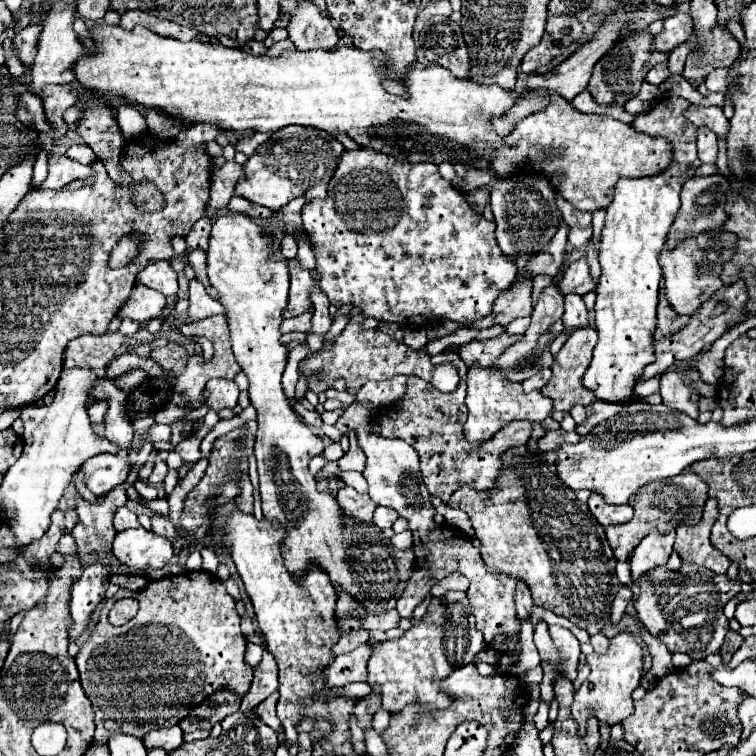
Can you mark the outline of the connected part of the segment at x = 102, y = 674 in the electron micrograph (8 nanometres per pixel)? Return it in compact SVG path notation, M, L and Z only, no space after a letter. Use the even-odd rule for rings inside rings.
M186 571L182 575L172 575L172 577L164 577L164 579L158 579L158 581L150 581L142 591L136 591L136 593L132 593L128 589L120 589L112 599L104 601L104 609L100 613L98 623L94 625L90 637L84 641L84 645L80 647L80 651L76 655L76 665L78 665L78 673L80 673L80 681L82 681L84 693L92 701L92 707L94 707L94 721L96 721L96 737L94 737L94 741L96 743L106 743L106 737L108 737L110 731L122 731L122 733L130 733L130 735L136 735L138 739L142 739L142 733L148 733L150 729L158 727L158 705L160 703L194 707L194 705L202 703L208 695L212 695L214 691L218 691L222 687L228 687L234 693L244 695L248 691L250 683L252 683L252 667L246 663L244 651L246 651L246 639L240 633L240 617L234 611L234 599L228 595L226 587L222 585L222 581L216 575L206 573L206 571ZM122 597L134 597L134 599L138 599L140 601L140 609L138 609L138 613L126 625L114 627L108 621L108 611L114 605L114 601L118 601Z

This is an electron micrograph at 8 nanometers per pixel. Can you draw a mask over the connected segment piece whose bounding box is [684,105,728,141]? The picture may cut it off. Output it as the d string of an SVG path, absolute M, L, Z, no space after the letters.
M690 105L684 111L686 119L694 123L696 127L708 127L718 135L720 141L726 139L728 135L728 119L724 117L720 107L702 107L702 105Z

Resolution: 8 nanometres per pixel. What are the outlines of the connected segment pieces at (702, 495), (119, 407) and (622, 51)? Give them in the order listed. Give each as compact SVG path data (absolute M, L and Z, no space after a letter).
M684 471L682 475L676 475L674 479L666 481L654 481L650 485L646 485L636 497L630 499L630 505L634 507L634 517L628 523L620 523L620 525L610 525L606 527L606 537L610 547L614 549L616 559L626 561L628 555L632 553L632 549L640 543L640 539L652 529L658 527L660 531L670 531L674 527L678 527L680 523L686 525L694 525L700 521L702 511L704 511L704 503L708 499L708 487L702 481L700 475L694 475L694 471Z
M102 379L94 385L92 397L108 401L108 411L104 417L106 439L118 447L129 447L134 429L128 417L128 393L118 389L110 379Z
M646 29L622 33L622 39L618 39L614 47L594 65L594 73L588 83L588 91L592 93L592 97L598 103L616 103L616 105L624 105L628 99L632 99L640 91L646 73L654 65L666 63L670 57L670 53L652 51L652 43L654 35L650 35Z

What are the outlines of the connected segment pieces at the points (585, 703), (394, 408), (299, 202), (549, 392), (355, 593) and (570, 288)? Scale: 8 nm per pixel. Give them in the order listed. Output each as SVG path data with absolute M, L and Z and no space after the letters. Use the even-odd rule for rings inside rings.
M622 631L610 639L608 651L604 655L590 655L588 665L592 671L588 679L580 685L580 689L574 693L574 703L572 703L572 717L578 723L580 735L586 733L586 719L590 715L598 717L598 721L604 721L608 725L620 723L622 719L632 715L634 711L632 691L640 685L640 679L644 673L642 671L644 651L632 633Z
M450 351L444 353L443 361L454 361L454 365L458 367L458 371L460 371L458 389L454 393L446 395L446 393L436 391L436 387L430 387L424 379L410 375L406 397L376 413L374 431L382 437L394 435L394 437L410 443L420 455L420 471L422 471L422 479L424 479L430 495L440 497L444 503L448 503L452 493L462 483L468 483L474 489L492 487L492 481L496 479L496 475L502 467L500 453L506 451L508 447L528 443L528 439L532 435L532 423L526 423L526 421L508 423L506 427L502 427L502 431L498 431L498 435L494 435L494 439L488 439L486 443L482 443L482 447L474 447L474 443L470 443L462 433L462 425L468 415L466 405L464 405L468 366L466 363L462 363L460 355L450 353Z
M294 199L292 203L288 203L284 209L278 211L278 217L284 221L286 225L286 233L296 233L296 229L302 225L300 223L300 211L302 205L306 203L306 199Z
M594 327L578 329L568 337L568 341L560 349L560 353L554 357L554 365L550 367L552 377L546 383L546 387L542 387L542 393L554 401L554 411L568 413L574 405L584 405L586 407L586 405L590 405L594 401L594 391L582 387L582 375L586 373L586 367L590 365L596 341L598 341L598 333L596 333Z
M224 211L214 219L212 233L210 233L210 247L208 247L208 279L210 285L218 291L220 303L226 309L226 319L230 327L230 339L234 355L246 373L250 381L250 403L254 405L258 413L258 433L256 433L256 445L254 455L258 461L258 475L260 475L260 497L262 497L262 511L264 517L270 521L278 521L286 531L288 537L282 543L282 557L286 561L286 567L292 575L302 575L310 563L318 563L330 579L342 587L342 591L350 593L354 599L360 601L386 601L386 603L366 603L370 615L382 613L386 609L392 609L406 587L408 577L412 575L414 565L414 551L406 549L394 549L390 539L382 535L382 529L376 525L362 525L354 519L342 515L336 499L330 493L320 493L316 489L314 475L308 471L308 461L324 451L324 441L310 431L310 427L300 421L300 417L290 407L290 401L286 399L282 391L282 373L286 367L288 351L280 343L280 323L282 323L282 311L288 305L288 259L282 255L280 239L274 233L266 233L260 225L256 225L254 219L242 213Z
M586 257L576 259L574 263L568 265L564 279L558 283L560 291L566 293L578 293L578 295L586 295L588 291L594 291L594 281L590 275L590 265L586 261Z

